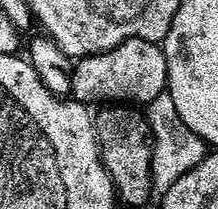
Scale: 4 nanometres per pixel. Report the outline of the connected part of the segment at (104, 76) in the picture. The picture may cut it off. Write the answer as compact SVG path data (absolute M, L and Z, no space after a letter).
M133 38L108 53L81 59L72 75L72 96L85 106L133 104L147 106L169 87L165 51L154 42Z

